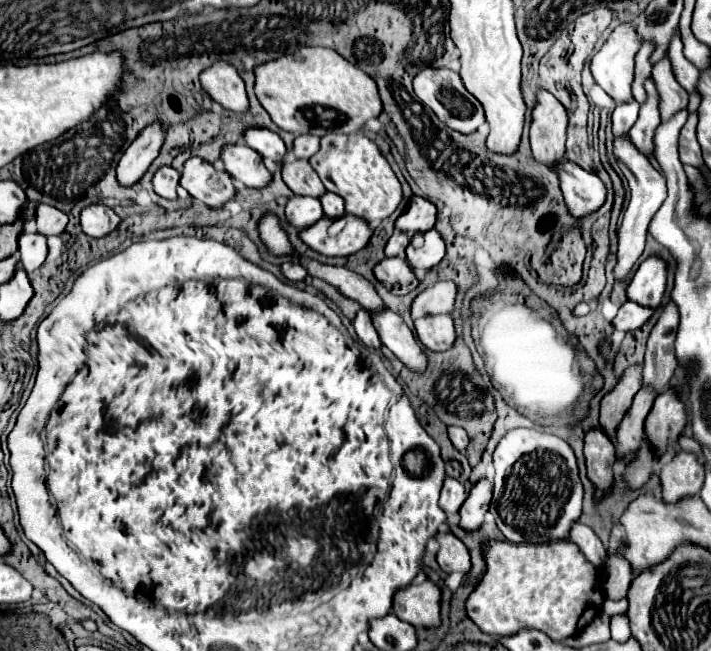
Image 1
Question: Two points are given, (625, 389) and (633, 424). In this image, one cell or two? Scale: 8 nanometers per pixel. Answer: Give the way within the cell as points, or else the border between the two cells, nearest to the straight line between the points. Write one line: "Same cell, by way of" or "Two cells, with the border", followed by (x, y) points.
Two cells, with the border (614, 440), (619, 423), (621, 423), (627, 411), (631, 408), (633, 399), (642, 386)

